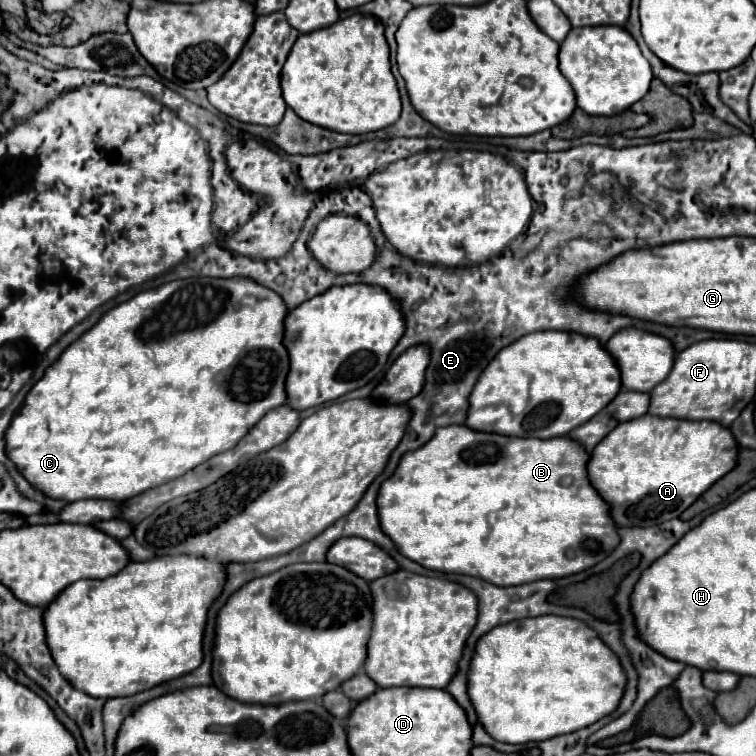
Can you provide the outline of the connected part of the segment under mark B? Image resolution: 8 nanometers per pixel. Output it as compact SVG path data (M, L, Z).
M452 425L452 427L440 427L436 435L424 443L422 447L408 451L402 455L396 471L392 477L388 477L378 491L378 515L380 515L380 527L382 531L394 541L396 549L420 563L426 569L440 571L440 573L458 573L458 575L470 575L470 577L480 577L488 583L494 585L522 585L528 581L538 581L538 579L556 579L564 575L572 575L578 571L584 571L596 563L600 563L618 543L616 535L616 525L610 519L608 505L600 499L596 489L590 485L586 477L586 463L588 455L580 451L580 445L572 443L568 437L552 437L552 439L520 439L520 437L504 437L496 433L480 433L472 431L466 425Z

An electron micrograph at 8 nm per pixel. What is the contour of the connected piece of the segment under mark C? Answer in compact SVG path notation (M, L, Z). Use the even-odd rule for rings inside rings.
M192 277L170 281L162 287L142 291L130 301L110 309L102 319L80 335L60 357L52 363L42 379L28 391L24 405L14 415L10 427L6 429L6 455L14 461L24 479L40 493L60 501L80 501L80 499L106 499L106 501L126 501L134 495L140 495L148 489L154 489L170 479L176 479L190 471L192 467L208 461L212 455L218 455L234 447L270 409L286 403L284 381L288 375L288 353L282 345L284 335L284 317L288 309L280 295L252 283L252 279L214 279L214 277Z

